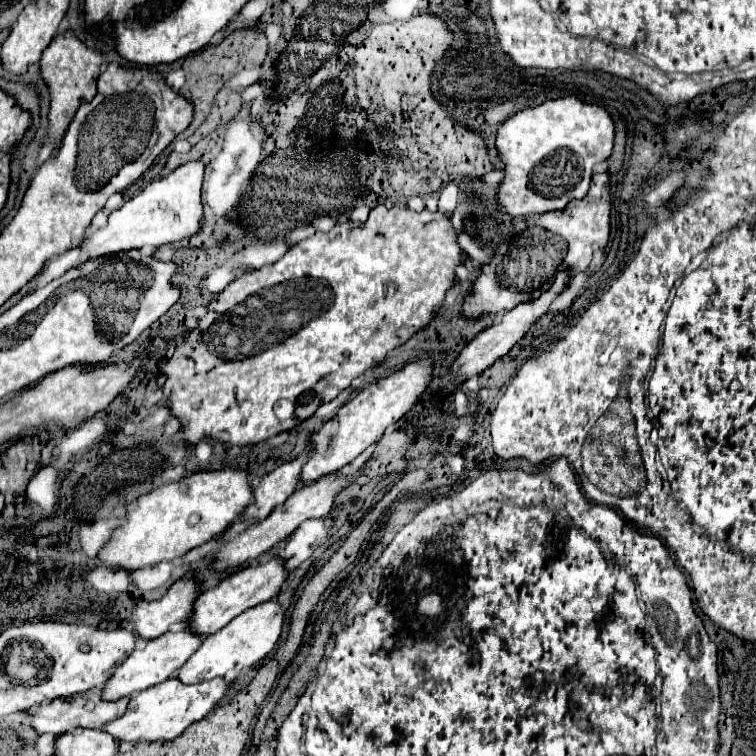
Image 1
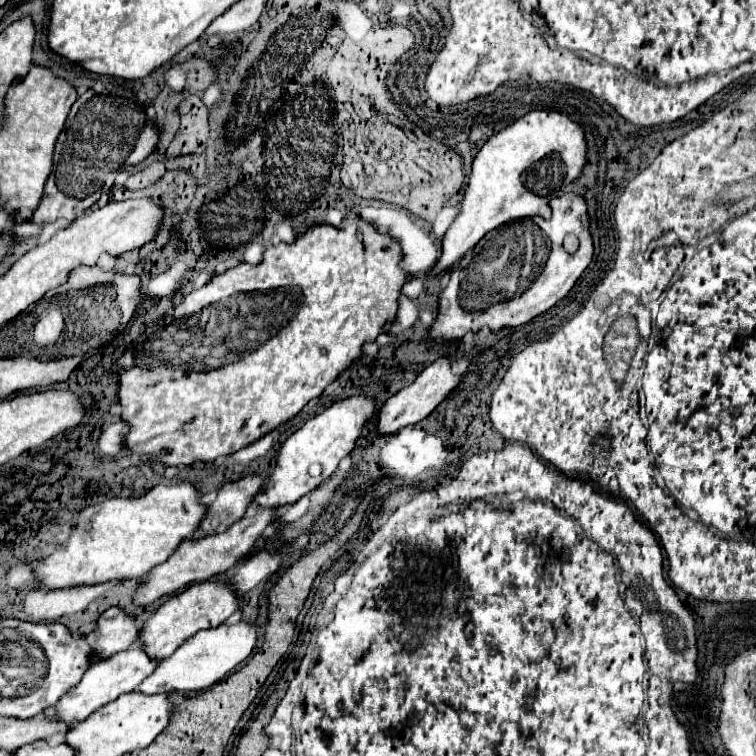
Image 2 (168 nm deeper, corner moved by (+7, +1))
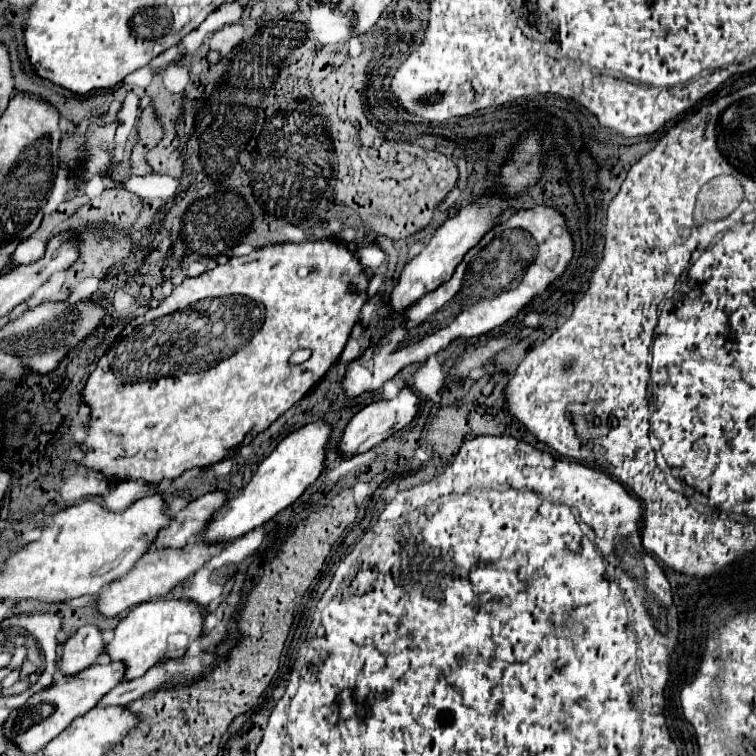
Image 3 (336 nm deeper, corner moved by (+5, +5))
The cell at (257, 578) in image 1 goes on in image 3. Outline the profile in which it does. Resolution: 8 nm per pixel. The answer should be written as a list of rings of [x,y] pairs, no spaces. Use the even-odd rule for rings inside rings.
[[[153,599],[133,607],[127,617],[119,621],[113,631],[113,639],[105,645],[103,653],[111,661],[121,661],[125,665],[125,681],[145,675],[153,665],[183,657],[187,647],[201,637],[203,613],[199,605],[183,599]]]

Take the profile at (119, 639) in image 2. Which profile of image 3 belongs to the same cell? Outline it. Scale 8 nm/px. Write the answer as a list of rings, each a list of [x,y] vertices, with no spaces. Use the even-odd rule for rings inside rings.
[[[95,625],[79,627],[79,631],[63,643],[57,667],[63,675],[75,675],[87,665],[97,663],[99,651],[103,651],[103,633]]]

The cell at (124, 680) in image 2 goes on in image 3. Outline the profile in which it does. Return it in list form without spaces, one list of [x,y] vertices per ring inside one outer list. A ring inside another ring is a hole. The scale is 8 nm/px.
[[[93,663],[71,677],[59,677],[51,687],[31,695],[25,707],[13,709],[7,721],[1,725],[5,737],[21,751],[21,753],[39,753],[59,731],[63,731],[73,719],[91,711],[99,699],[111,691],[119,683],[119,675],[123,675],[123,663]]]

